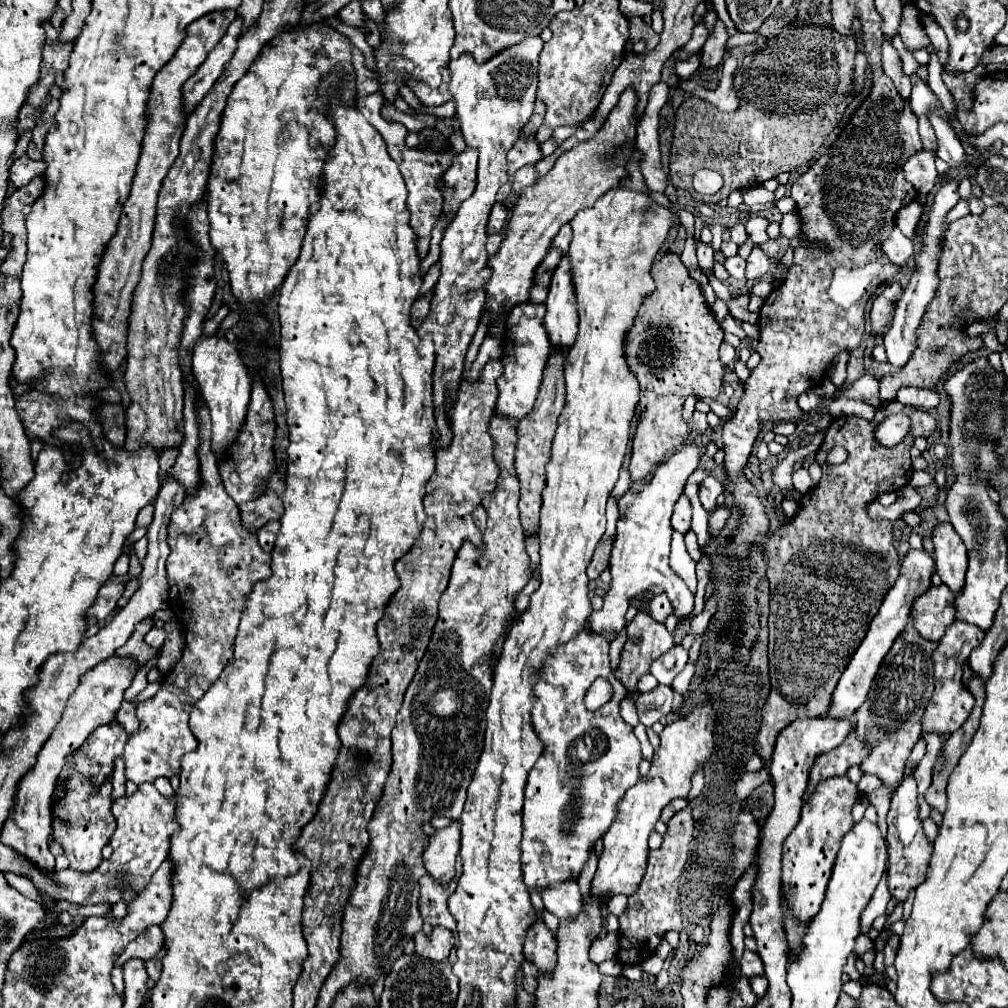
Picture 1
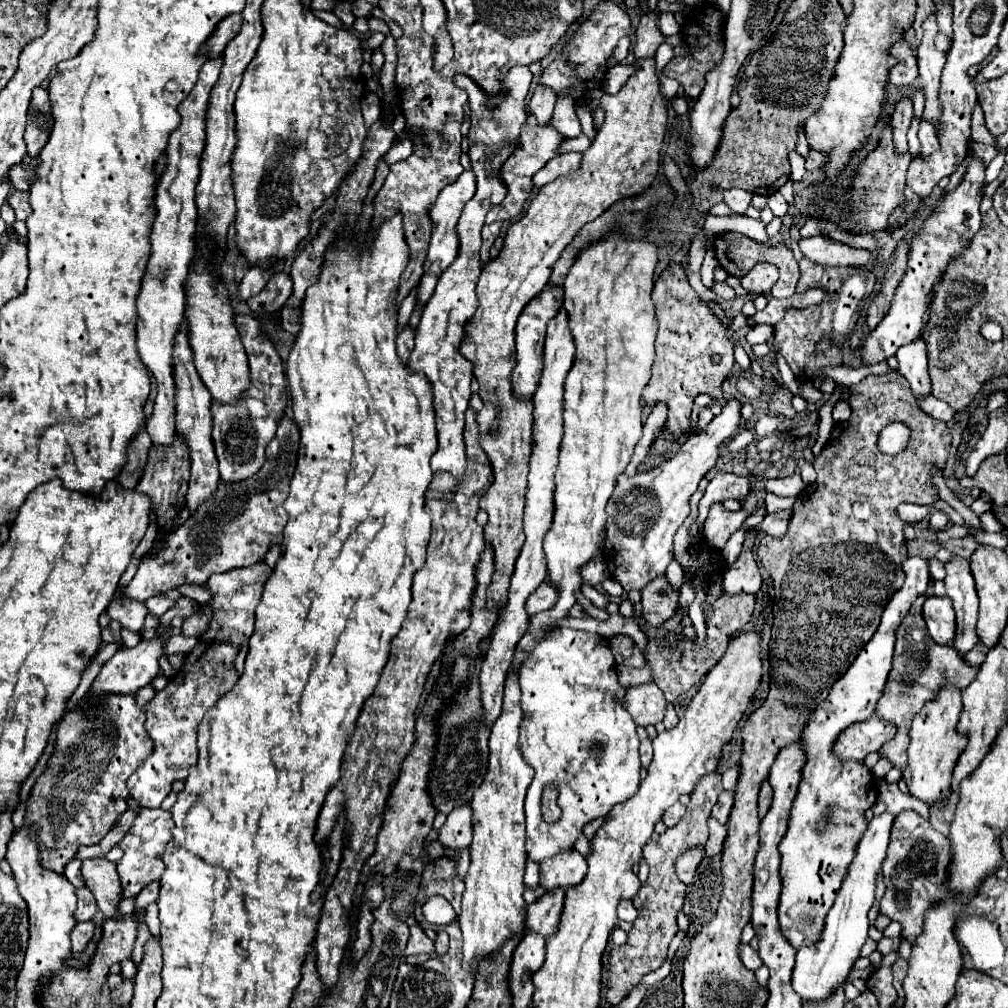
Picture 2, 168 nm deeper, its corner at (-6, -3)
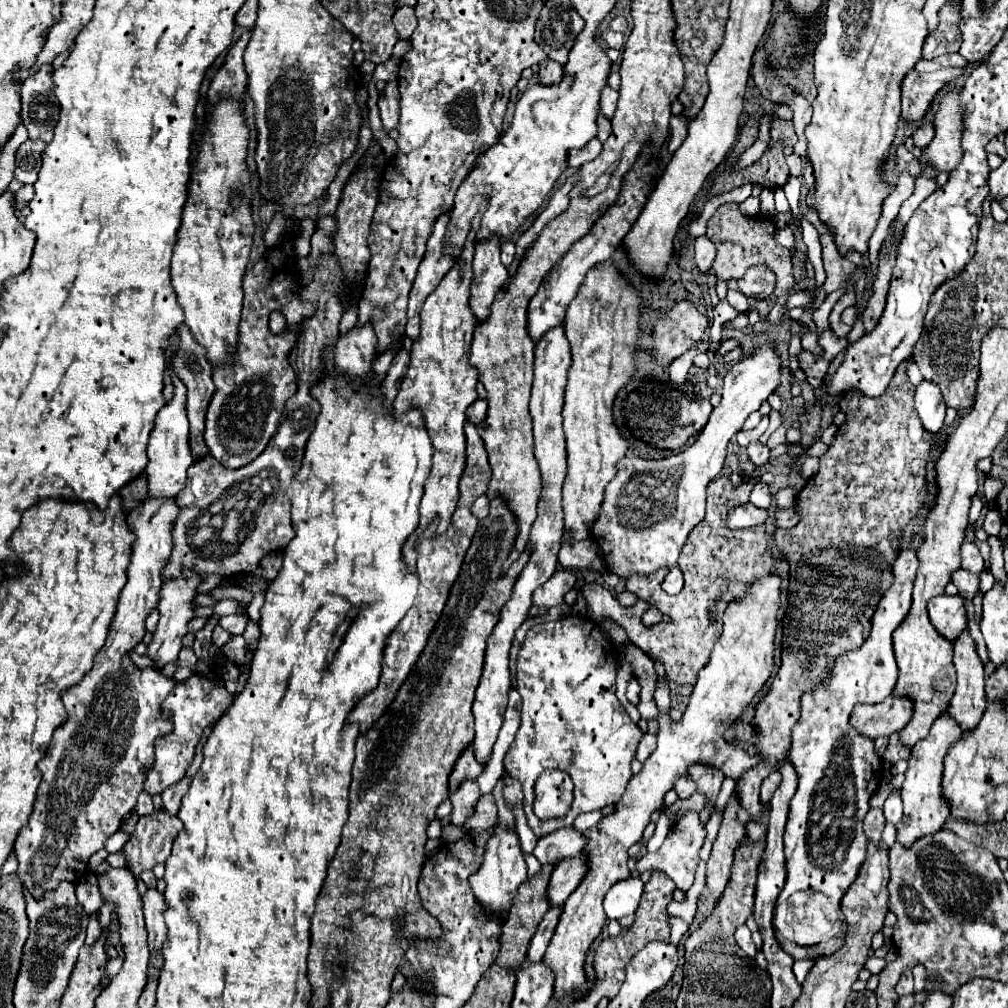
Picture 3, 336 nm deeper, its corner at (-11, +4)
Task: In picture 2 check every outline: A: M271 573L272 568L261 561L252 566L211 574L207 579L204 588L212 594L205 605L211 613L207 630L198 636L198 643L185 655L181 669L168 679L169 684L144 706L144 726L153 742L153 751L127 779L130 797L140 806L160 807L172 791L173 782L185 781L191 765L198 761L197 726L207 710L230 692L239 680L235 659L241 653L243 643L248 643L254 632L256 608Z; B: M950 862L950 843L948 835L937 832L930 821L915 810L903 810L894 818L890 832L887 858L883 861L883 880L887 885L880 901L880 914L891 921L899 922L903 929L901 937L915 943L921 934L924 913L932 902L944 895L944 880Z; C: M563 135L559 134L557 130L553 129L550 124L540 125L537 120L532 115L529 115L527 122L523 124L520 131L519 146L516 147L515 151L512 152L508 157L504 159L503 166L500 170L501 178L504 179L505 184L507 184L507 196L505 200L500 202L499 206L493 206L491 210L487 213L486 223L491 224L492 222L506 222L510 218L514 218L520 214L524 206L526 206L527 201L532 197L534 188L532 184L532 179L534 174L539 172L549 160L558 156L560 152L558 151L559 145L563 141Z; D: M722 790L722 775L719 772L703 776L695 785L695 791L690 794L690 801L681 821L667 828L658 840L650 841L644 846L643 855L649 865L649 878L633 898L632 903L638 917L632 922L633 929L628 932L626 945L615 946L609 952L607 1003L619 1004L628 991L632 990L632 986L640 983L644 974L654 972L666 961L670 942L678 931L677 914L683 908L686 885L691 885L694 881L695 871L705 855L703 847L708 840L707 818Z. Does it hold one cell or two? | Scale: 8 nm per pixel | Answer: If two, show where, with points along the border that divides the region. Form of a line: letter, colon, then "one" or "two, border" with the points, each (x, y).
A: one
B: one
C: one
D: two, border (702, 849), (686, 849), (674, 863), (675, 873), (685, 885)

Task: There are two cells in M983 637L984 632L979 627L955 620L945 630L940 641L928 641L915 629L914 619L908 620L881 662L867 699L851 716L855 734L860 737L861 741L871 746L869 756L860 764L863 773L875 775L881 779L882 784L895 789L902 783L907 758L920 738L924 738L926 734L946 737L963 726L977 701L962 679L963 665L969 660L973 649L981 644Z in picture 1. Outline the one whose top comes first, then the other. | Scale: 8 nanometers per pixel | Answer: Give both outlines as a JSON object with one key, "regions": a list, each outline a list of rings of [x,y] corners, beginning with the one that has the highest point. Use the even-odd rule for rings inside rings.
{"regions":[[[[910,618],[881,662],[867,699],[851,716],[855,734],[860,737],[861,741],[871,746],[869,756],[860,764],[861,770],[863,773],[879,777],[882,784],[893,789],[902,783],[907,758],[909,758],[913,746],[920,741],[921,718],[925,712],[926,703],[930,701],[934,690],[933,653],[937,646],[938,642],[928,641],[917,632],[914,619]]],[[[955,620],[941,636],[933,653],[934,690],[921,718],[920,738],[924,738],[926,734],[936,734],[941,737],[952,735],[967,721],[977,699],[973,698],[962,679],[963,665],[969,660],[973,649],[981,644],[983,637],[984,632],[979,627],[960,620]]]]}

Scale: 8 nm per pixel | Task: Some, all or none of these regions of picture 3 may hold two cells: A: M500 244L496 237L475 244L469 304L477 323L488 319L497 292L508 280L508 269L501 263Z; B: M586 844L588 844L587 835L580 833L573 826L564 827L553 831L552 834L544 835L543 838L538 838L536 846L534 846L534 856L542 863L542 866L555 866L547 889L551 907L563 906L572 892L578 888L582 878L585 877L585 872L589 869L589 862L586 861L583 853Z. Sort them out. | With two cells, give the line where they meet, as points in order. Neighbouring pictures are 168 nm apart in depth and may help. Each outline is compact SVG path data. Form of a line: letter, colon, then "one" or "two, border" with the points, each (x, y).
A: one
B: two, border (582, 852), (571, 857), (562, 858), (554, 865)

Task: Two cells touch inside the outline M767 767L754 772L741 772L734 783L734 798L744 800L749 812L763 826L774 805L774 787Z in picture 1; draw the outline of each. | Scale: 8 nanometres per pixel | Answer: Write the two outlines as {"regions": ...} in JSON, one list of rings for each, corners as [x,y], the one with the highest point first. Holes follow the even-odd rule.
{"regions":[[[[762,767],[754,772],[741,772],[737,782],[734,783],[734,798],[745,801],[759,785],[770,780],[767,767]]],[[[767,781],[759,785],[746,798],[745,805],[749,808],[749,812],[753,814],[753,818],[757,820],[757,823],[763,826],[769,813],[773,810],[774,787],[772,782]]]]}

